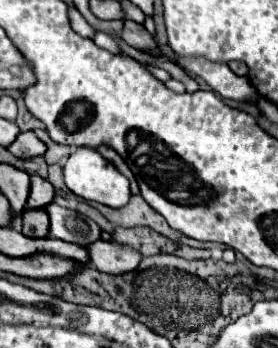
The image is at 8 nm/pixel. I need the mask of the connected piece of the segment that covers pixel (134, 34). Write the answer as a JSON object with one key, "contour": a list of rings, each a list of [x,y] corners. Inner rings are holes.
{"contour":[[[132,20],[125,21],[122,39],[124,39],[130,47],[140,49],[140,51],[152,51],[152,49],[156,49],[154,37],[150,37],[150,33],[144,29],[144,25],[134,23]]]}

